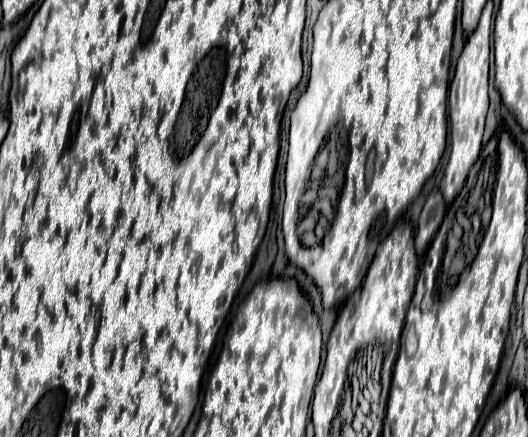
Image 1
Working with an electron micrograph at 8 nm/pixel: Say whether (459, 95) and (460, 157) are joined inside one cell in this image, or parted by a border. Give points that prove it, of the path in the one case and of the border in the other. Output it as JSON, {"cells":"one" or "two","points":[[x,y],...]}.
{"cells":"one","points":[[461,126]]}

